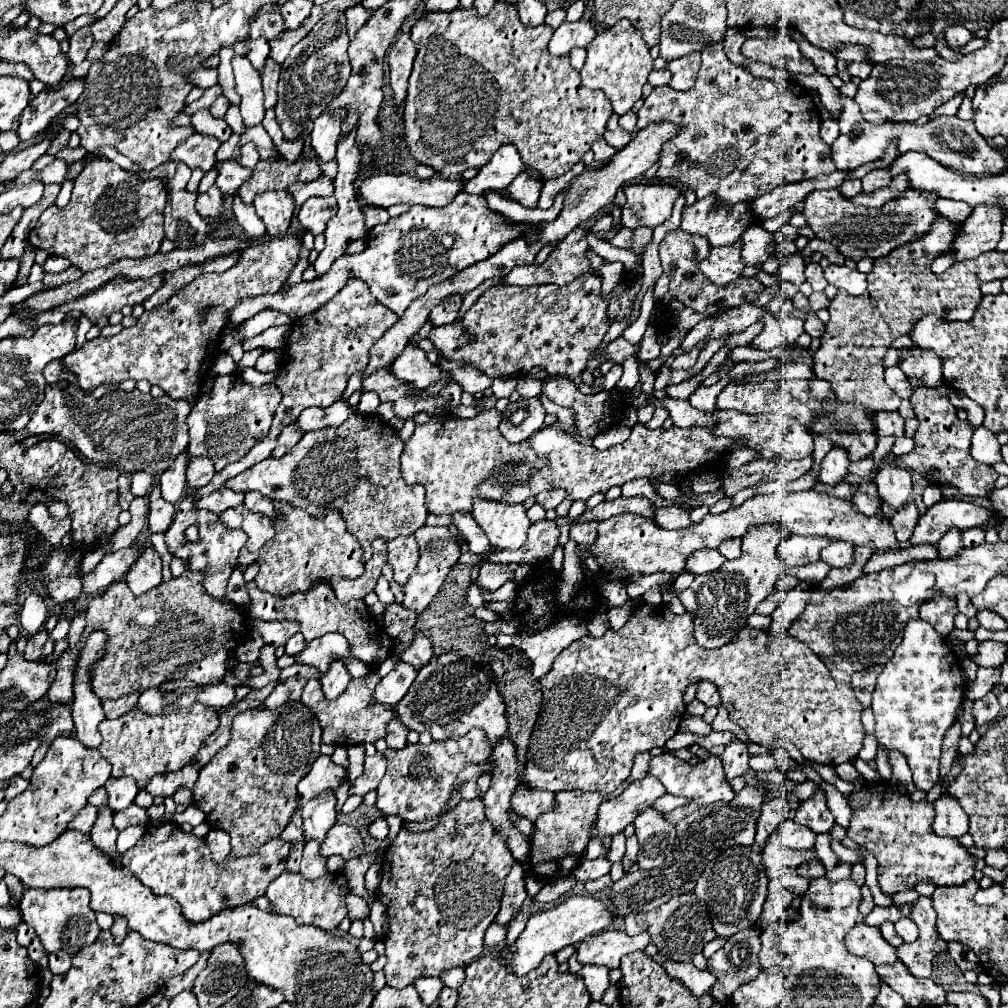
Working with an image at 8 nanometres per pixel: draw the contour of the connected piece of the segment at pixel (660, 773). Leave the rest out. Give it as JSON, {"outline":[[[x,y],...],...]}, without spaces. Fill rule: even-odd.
{"outline":[[[665,751],[665,753],[651,759],[649,775],[657,777],[663,783],[663,787],[667,789],[667,793],[689,799],[687,805],[673,809],[671,813],[665,813],[665,819],[673,825],[679,819],[691,815],[693,811],[697,811],[703,805],[709,805],[709,803],[715,803],[715,801],[731,801],[731,797],[733,797],[733,789],[725,781],[725,773],[723,773],[723,767],[721,767],[721,757],[717,757],[717,755],[709,755],[705,761],[699,761],[697,765],[687,765],[681,759],[677,759],[675,755],[671,755],[669,751]]]}

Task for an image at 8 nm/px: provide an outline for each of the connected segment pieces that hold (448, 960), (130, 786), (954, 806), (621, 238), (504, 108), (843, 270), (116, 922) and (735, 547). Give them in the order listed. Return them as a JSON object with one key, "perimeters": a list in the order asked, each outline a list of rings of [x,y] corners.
{"perimeters":[[[[481,795],[467,801],[461,799],[453,809],[439,817],[439,823],[429,831],[409,831],[401,829],[393,839],[383,857],[383,879],[377,889],[377,899],[387,907],[389,917],[389,935],[385,937],[387,945],[387,965],[385,977],[387,985],[401,989],[413,983],[415,977],[439,977],[441,971],[455,965],[469,965],[483,951],[485,929],[493,923],[499,901],[503,893],[503,881],[515,859],[499,835],[493,831],[489,819],[485,817],[485,805]]],[[[109,777],[103,787],[109,793],[109,807],[113,811],[127,809],[139,793],[139,787],[135,785],[135,781],[131,781],[131,777]]],[[[943,793],[935,803],[933,829],[939,835],[961,837],[969,831],[969,815],[963,811],[959,801],[949,793]]],[[[622,227],[609,241],[618,248],[629,250],[629,247],[631,247],[631,239],[632,230]]],[[[497,1],[485,17],[463,7],[451,13],[427,11],[417,17],[411,27],[411,39],[419,51],[403,103],[409,153],[419,163],[433,167],[441,177],[457,177],[469,167],[481,169],[501,145],[511,143],[519,149],[523,165],[541,173],[545,181],[567,173],[603,137],[613,109],[605,93],[581,85],[581,77],[571,67],[569,57],[557,59],[547,53],[551,35],[553,29],[545,23],[539,27],[523,25],[517,7],[503,1]]],[[[829,265],[825,269],[825,279],[851,295],[863,295],[867,291],[867,275],[847,265]]],[[[121,915],[113,917],[113,927],[111,927],[111,935],[115,937],[115,941],[123,941],[123,937],[127,935],[127,919]]],[[[725,539],[721,545],[719,545],[719,553],[725,557],[725,559],[737,559],[739,553],[741,553],[741,539]]]]}

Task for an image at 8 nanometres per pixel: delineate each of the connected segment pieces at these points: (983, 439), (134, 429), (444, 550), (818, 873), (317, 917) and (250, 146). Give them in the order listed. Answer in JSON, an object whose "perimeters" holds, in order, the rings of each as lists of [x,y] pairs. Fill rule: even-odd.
{"perimeters":[[[[981,425],[973,433],[973,443],[971,443],[971,455],[979,463],[999,463],[1003,461],[1001,457],[1001,445],[993,433],[987,433],[987,429]]],[[[47,385],[45,389],[45,399],[37,407],[37,411],[31,417],[31,423],[27,425],[27,431],[33,435],[41,433],[53,433],[63,437],[65,441],[73,443],[75,449],[85,455],[89,461],[95,463],[105,463],[105,465],[117,465],[119,469],[123,467],[125,473],[137,473],[137,471],[149,471],[151,475],[163,473],[163,469],[169,469],[173,459],[187,449],[189,443],[189,433],[185,419],[191,411],[191,403],[187,401],[175,401],[167,395],[161,399],[155,399],[151,395],[143,395],[137,389],[127,393],[127,391],[113,391],[109,395],[103,395],[101,399],[93,399],[89,393],[75,389],[69,385],[69,391],[63,393],[57,385]]],[[[423,525],[423,527],[419,527],[415,531],[415,539],[419,543],[421,555],[419,555],[419,563],[417,563],[415,573],[409,577],[409,581],[405,585],[405,601],[401,605],[405,609],[411,609],[415,613],[421,613],[421,611],[425,611],[425,607],[435,597],[435,593],[439,591],[443,579],[447,577],[451,565],[457,561],[457,557],[461,553],[459,553],[459,547],[457,547],[455,539],[451,539],[447,527],[427,527],[427,525]]],[[[813,859],[813,861],[807,861],[803,865],[797,867],[797,873],[805,879],[815,879],[815,877],[823,877],[825,875],[825,867],[821,863],[821,859]]],[[[283,871],[275,881],[269,883],[265,895],[273,903],[275,913],[295,917],[295,921],[299,925],[313,925],[313,927],[331,931],[347,915],[345,895],[350,893],[350,889],[347,878],[343,873],[327,873],[327,875],[321,877],[321,879],[315,879],[315,881],[307,881],[299,873]]],[[[249,142],[241,147],[240,164],[243,167],[253,169],[259,159],[259,152],[253,143]]]]}

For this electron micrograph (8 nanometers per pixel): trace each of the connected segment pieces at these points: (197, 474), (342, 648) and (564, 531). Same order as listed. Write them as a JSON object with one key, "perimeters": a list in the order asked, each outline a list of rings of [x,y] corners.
{"perimeters":[[[[191,457],[189,467],[187,467],[187,485],[191,489],[205,487],[211,481],[213,473],[215,473],[215,469],[213,469],[211,461],[207,461],[207,457]]],[[[327,633],[323,637],[311,641],[307,645],[307,649],[303,649],[303,653],[295,655],[295,659],[297,659],[297,663],[317,667],[325,673],[325,671],[329,671],[333,661],[337,661],[337,659],[353,661],[353,655],[349,651],[347,639],[341,633]]],[[[557,516],[554,522],[557,524],[560,530],[560,537],[558,540],[559,545],[561,545],[561,547],[564,547],[567,541],[569,540],[569,531],[571,524],[567,519],[567,517],[560,517],[560,516]]]]}

